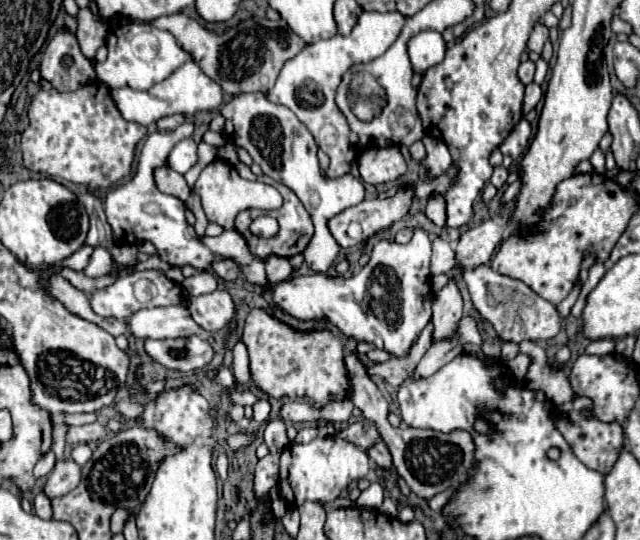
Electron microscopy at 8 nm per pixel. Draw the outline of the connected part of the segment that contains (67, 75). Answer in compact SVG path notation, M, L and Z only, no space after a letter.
M59 28L49 40L41 62L41 78L49 80L59 92L71 92L95 78L93 62L81 54L75 34L67 28Z

